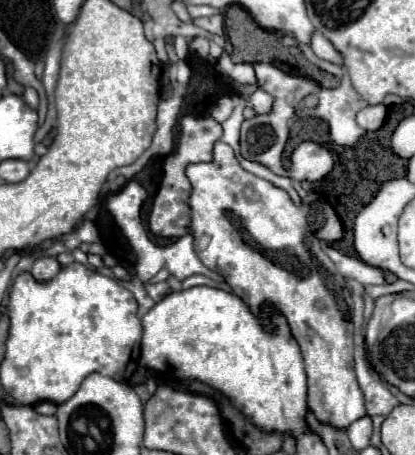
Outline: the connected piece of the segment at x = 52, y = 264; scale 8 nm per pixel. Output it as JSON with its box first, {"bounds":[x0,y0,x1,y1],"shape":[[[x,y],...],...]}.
{"bounds":[31,256,61,280],"shape":[[[41,256],[35,260],[33,268],[31,268],[31,274],[37,278],[37,280],[49,280],[53,278],[57,272],[61,270],[59,262],[55,256]]]}

